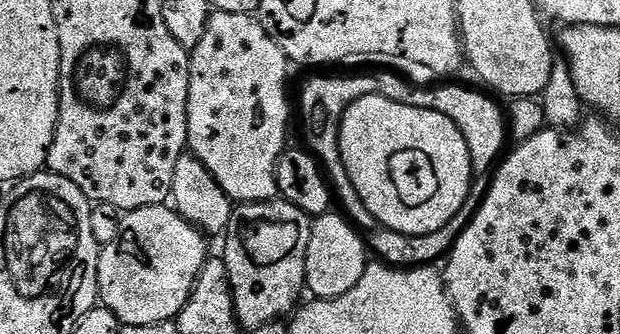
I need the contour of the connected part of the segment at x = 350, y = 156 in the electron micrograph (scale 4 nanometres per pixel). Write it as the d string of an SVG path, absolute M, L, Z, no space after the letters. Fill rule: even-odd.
M365 92L359 100L350 104L347 112L341 118L338 148L343 164L347 168L347 176L355 188L355 192L359 192L359 200L363 200L367 212L371 212L374 223L380 224L386 230L394 230L400 234L410 234L410 236L434 234L448 224L464 208L465 203L470 200L475 175L471 152L467 148L467 140L463 140L463 132L459 132L459 128L455 128L455 124L451 120L447 120L447 116L441 115L439 111L428 110L427 108L411 108L407 104L395 104L395 100L387 100L387 96L376 92Z

